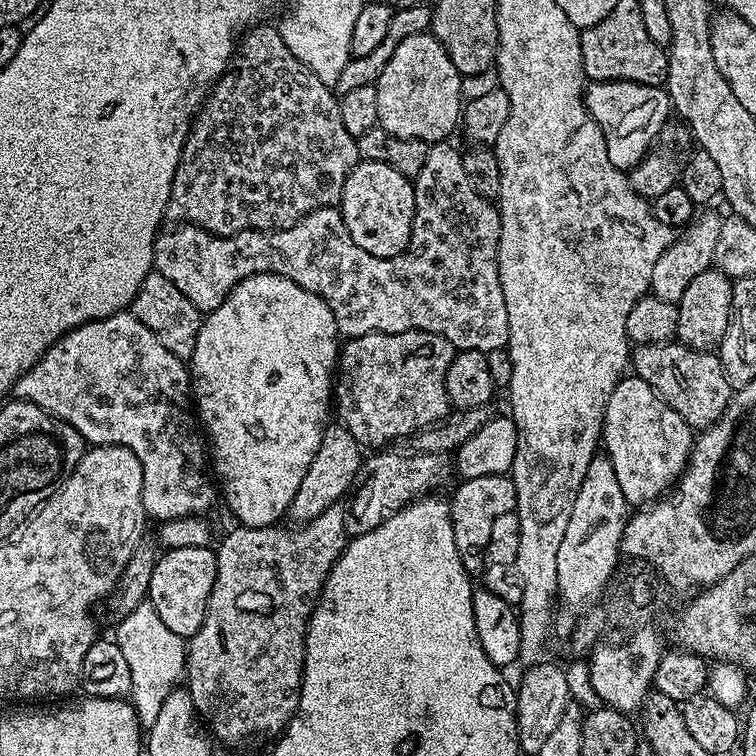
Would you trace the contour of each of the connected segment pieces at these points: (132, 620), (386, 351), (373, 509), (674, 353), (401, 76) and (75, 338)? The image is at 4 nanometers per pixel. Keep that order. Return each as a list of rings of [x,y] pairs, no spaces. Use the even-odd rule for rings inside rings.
[[[147,602],[130,610],[130,614],[120,616],[118,622],[120,625],[116,628],[114,639],[118,650],[122,650],[126,658],[126,666],[130,666],[130,703],[136,709],[136,717],[140,719],[141,725],[149,730],[157,721],[166,696],[185,679],[188,662],[186,640],[174,634],[174,630],[170,630],[166,622],[158,618],[158,610],[154,610],[154,606]]]
[[[412,328],[409,332],[371,332],[370,334],[362,334],[361,336],[353,336],[343,341],[342,347],[338,352],[338,371],[334,376],[334,412],[338,415],[339,423],[343,424],[346,430],[350,430],[350,434],[358,443],[368,450],[380,450],[391,440],[403,441],[405,438],[412,436],[415,432],[420,432],[424,428],[430,427],[432,424],[438,423],[449,415],[450,403],[448,401],[446,390],[446,374],[450,368],[452,359],[456,356],[457,349],[446,338],[442,338],[433,332],[419,332],[418,329]]]
[[[380,450],[361,463],[356,482],[350,492],[350,501],[352,500],[352,512],[350,508],[350,518],[346,519],[346,530],[349,537],[361,536],[370,530],[374,530],[374,526],[382,526],[382,522],[386,522],[386,518],[390,518],[398,510],[402,510],[408,504],[413,504],[415,500],[427,497],[435,488],[440,488],[447,482],[451,476],[454,476],[454,464],[445,453],[426,454],[425,452],[412,452],[403,456],[400,452],[388,452],[392,450]]]
[[[679,342],[666,344],[637,344],[630,352],[630,368],[656,391],[656,396],[666,402],[693,430],[703,430],[726,410],[732,401],[733,381],[726,378],[722,362],[715,351],[700,352]]]
[[[415,32],[402,38],[386,70],[376,79],[379,127],[398,138],[423,140],[431,146],[449,139],[461,123],[461,75],[450,62],[446,50],[428,32]]]
[[[131,311],[115,312],[112,316],[107,316],[101,320],[92,320],[89,324],[78,326],[73,332],[67,332],[58,342],[54,342],[48,347],[47,352],[40,355],[40,360],[33,368],[26,370],[26,374],[18,377],[14,396],[17,400],[34,402],[38,407],[45,408],[51,416],[57,416],[59,420],[64,420],[70,426],[74,426],[74,430],[78,430],[80,437],[89,445],[107,444],[110,440],[108,432],[116,432],[116,436],[114,436],[115,443],[134,450],[138,462],[142,462],[142,502],[144,503],[144,511],[151,519],[153,516],[156,522],[177,520],[187,516],[204,516],[211,510],[212,503],[218,500],[218,488],[210,475],[210,464],[205,456],[206,440],[202,435],[201,425],[198,423],[197,413],[194,411],[193,397],[190,395],[189,369],[186,367],[185,361],[178,359],[174,354],[170,354],[170,350],[166,350],[166,346],[162,346],[162,342],[158,342],[156,335],[150,330],[146,330],[146,326],[142,326],[142,322],[138,322],[138,318],[134,318]]]

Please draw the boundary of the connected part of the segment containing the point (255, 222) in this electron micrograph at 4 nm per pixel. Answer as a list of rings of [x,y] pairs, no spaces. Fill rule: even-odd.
[[[249,27],[243,33],[238,44],[238,55],[233,59],[228,71],[215,81],[208,99],[204,101],[192,121],[192,128],[188,131],[188,137],[184,143],[184,154],[176,167],[170,198],[164,211],[165,221],[176,220],[172,222],[192,224],[196,228],[212,232],[215,236],[233,236],[249,230],[267,232],[278,228],[289,228],[314,210],[339,205],[342,190],[346,186],[346,178],[350,174],[350,170],[354,170],[354,166],[361,161],[357,137],[351,136],[346,130],[346,125],[342,123],[337,93],[329,85],[318,82],[316,75],[306,66],[302,66],[302,62],[298,62],[298,58],[294,58],[294,54],[290,54],[290,50],[282,42],[279,27],[260,27]]]

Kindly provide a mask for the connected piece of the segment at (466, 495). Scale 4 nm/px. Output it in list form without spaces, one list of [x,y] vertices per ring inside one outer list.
[[[511,475],[486,476],[461,479],[456,493],[450,496],[452,525],[454,526],[454,546],[458,546],[458,554],[465,568],[480,570],[484,567],[484,551],[490,542],[490,529],[494,526],[494,518],[498,514],[515,512],[516,491]]]

